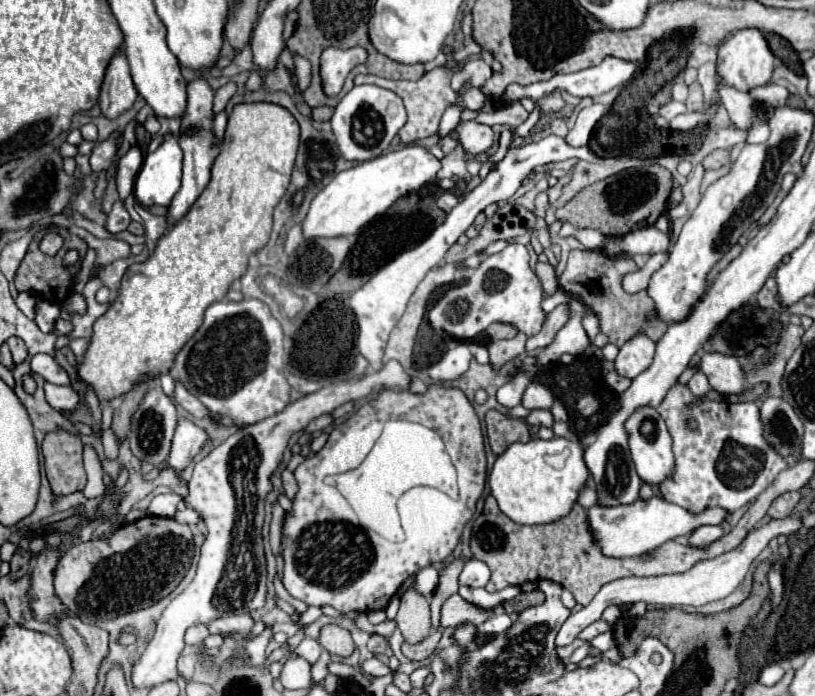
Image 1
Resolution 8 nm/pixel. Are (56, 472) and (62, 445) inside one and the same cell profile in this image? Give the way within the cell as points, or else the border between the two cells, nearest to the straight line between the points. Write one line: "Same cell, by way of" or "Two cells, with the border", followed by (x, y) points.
Same cell, by way of (54, 459)

